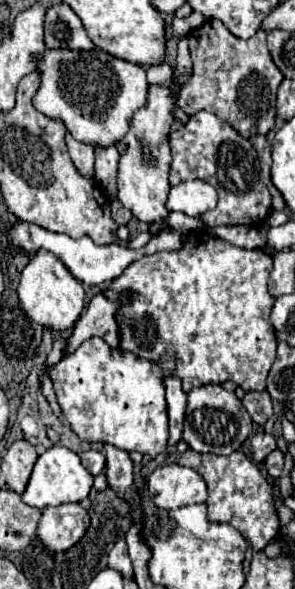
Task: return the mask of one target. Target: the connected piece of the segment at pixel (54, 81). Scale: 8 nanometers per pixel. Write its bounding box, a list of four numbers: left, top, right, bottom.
[34,50,146,144]

